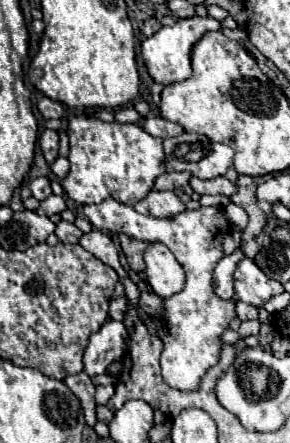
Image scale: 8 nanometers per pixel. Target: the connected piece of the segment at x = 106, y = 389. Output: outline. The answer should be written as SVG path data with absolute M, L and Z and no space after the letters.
M107 384L107 386L96 387L95 401L97 405L106 405L109 398L115 394L115 386Z

